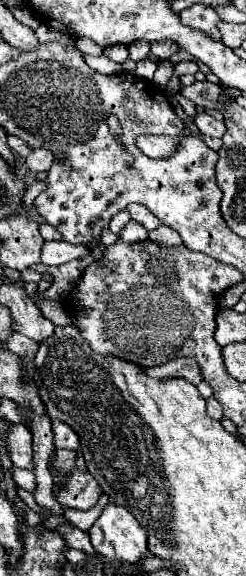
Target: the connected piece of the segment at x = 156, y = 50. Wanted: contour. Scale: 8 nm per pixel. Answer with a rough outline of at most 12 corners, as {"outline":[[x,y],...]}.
{"outline":[[153,42],[151,56],[169,60],[179,50],[175,42]]}

